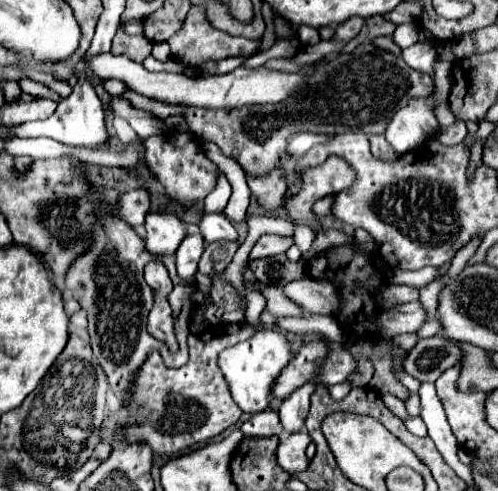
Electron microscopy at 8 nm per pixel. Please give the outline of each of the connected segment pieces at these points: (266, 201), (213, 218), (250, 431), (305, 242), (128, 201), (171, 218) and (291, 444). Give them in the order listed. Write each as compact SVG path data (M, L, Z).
M281 167L269 171L265 175L257 175L257 177L245 173L245 179L247 179L251 193L257 195L259 203L265 209L275 209L275 207L283 205L283 193L287 191L287 181L285 181Z
M223 213L203 215L199 227L201 227L201 235L203 235L205 243L213 243L213 241L235 241L239 237L233 221L229 217L225 217Z
M265 409L261 413L255 413L249 421L241 425L241 431L245 437L271 437L271 435L281 435L283 427L279 421L279 415L271 409Z
M299 225L299 227L295 229L293 237L295 237L295 245L297 245L297 247L301 247L301 249L313 249L313 241L315 241L315 237L317 237L317 231L313 231L313 229L307 227L307 225Z
M145 187L129 191L121 197L121 215L129 221L131 227L143 225L145 213L149 209L149 191Z
M151 211L145 219L147 227L147 251L155 255L175 255L177 247L181 245L181 239L187 235L185 221L177 217L175 213L159 213Z
M299 431L295 435L289 435L287 439L281 439L279 449L277 449L277 459L279 459L279 465L289 475L297 475L297 473L307 471L309 459L305 455L305 449L309 443L311 443L311 437L307 431Z

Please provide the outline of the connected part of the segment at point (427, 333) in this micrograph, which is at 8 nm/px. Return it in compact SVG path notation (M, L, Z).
M435 318L432 321L425 322L417 331L417 337L420 339L431 337L433 335L436 335L442 331L441 323L439 323L439 320Z

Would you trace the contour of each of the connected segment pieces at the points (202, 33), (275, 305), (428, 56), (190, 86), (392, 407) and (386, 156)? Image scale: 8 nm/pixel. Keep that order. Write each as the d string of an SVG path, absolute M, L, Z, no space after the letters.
M193 5L187 13L187 19L183 23L183 29L173 35L168 42L170 54L175 61L181 61L187 67L201 67L205 61L221 61L227 57L241 57L241 55L253 55L261 47L261 39L245 39L245 37L233 37L229 33L223 33L219 29L213 29L213 25L205 17L205 7Z
M264 287L262 291L270 312L292 312L297 317L303 316L301 308L284 295L282 288Z
M415 43L415 45L407 47L407 49L403 49L403 59L415 71L431 73L433 71L433 63L437 59L437 53L429 43Z
M111 53L97 55L89 59L89 67L99 79L121 79L127 83L131 91L137 91L145 97L177 103L177 105L197 105L197 107L243 107L253 103L279 103L287 95L293 95L299 85L305 83L305 75L289 75L279 71L267 71L265 67L245 69L239 67L227 75L211 75L211 77L185 77L181 73L149 73L141 63L131 61L129 57L115 57Z
M386 393L382 395L382 399L386 407L401 420L405 420L408 417L404 403L395 395Z
M371 135L369 141L371 141L371 153L375 155L375 159L381 159L381 161L399 159L399 155L389 147L389 143L385 141L383 135Z

